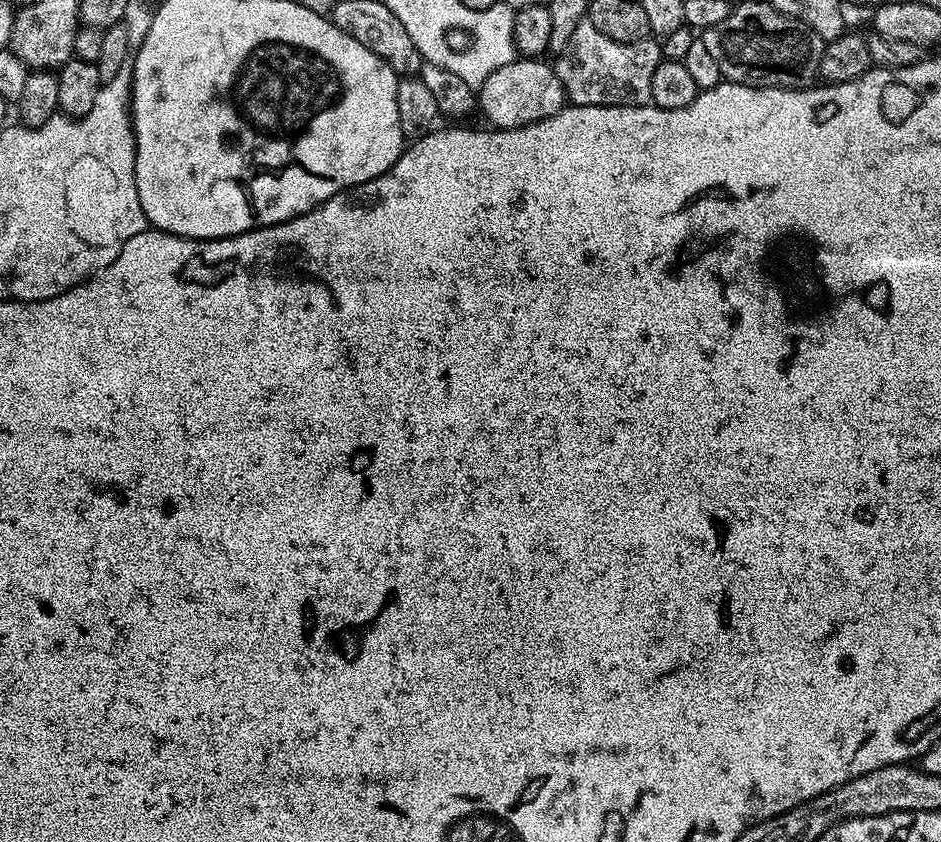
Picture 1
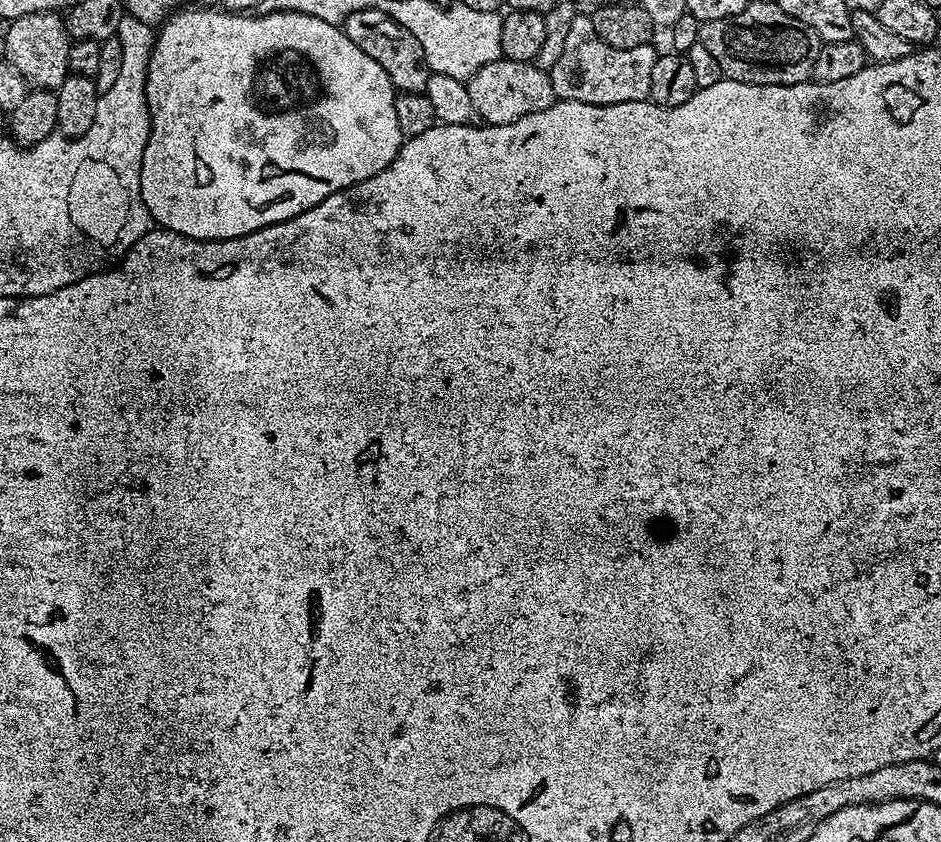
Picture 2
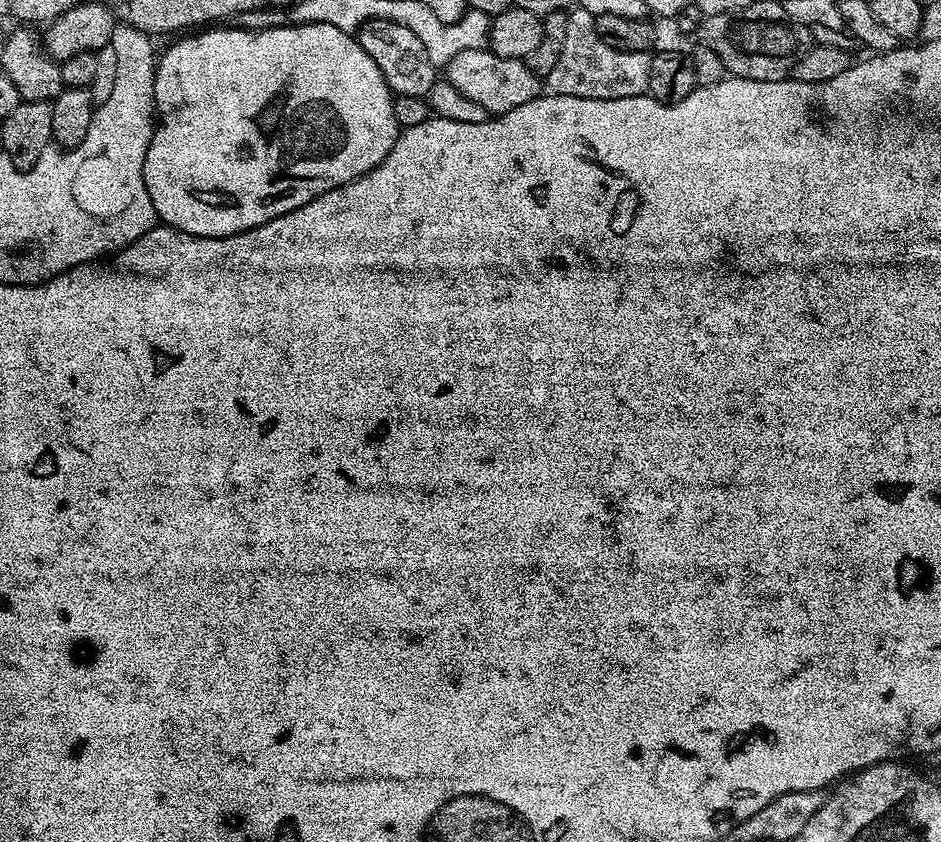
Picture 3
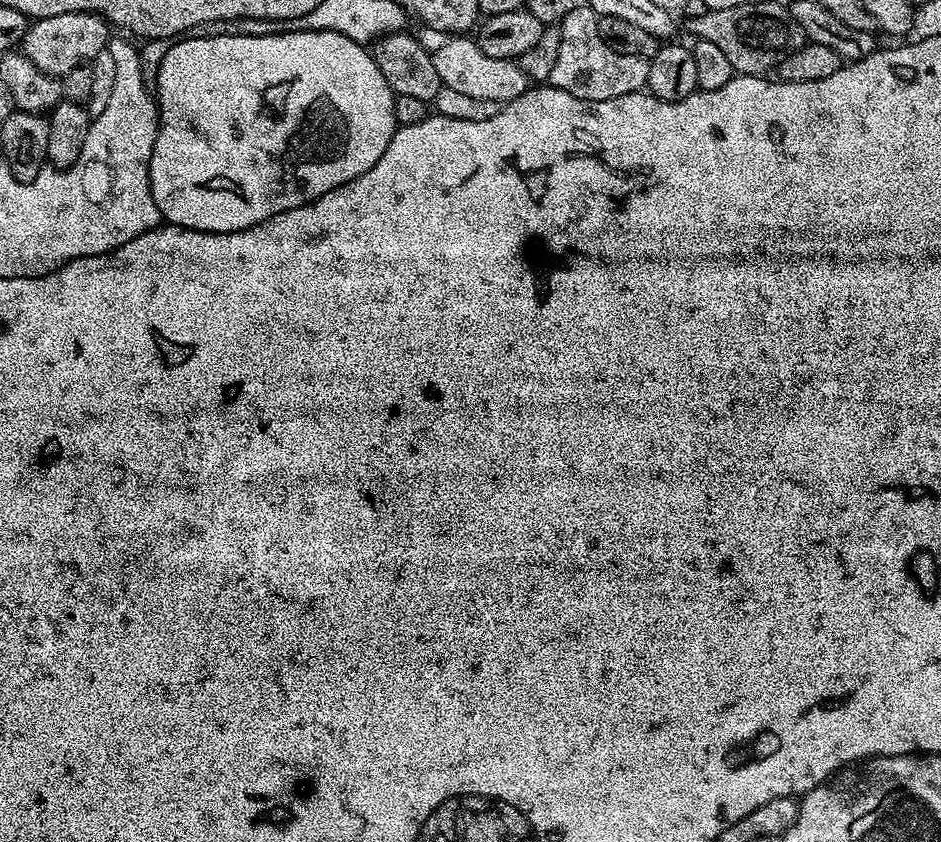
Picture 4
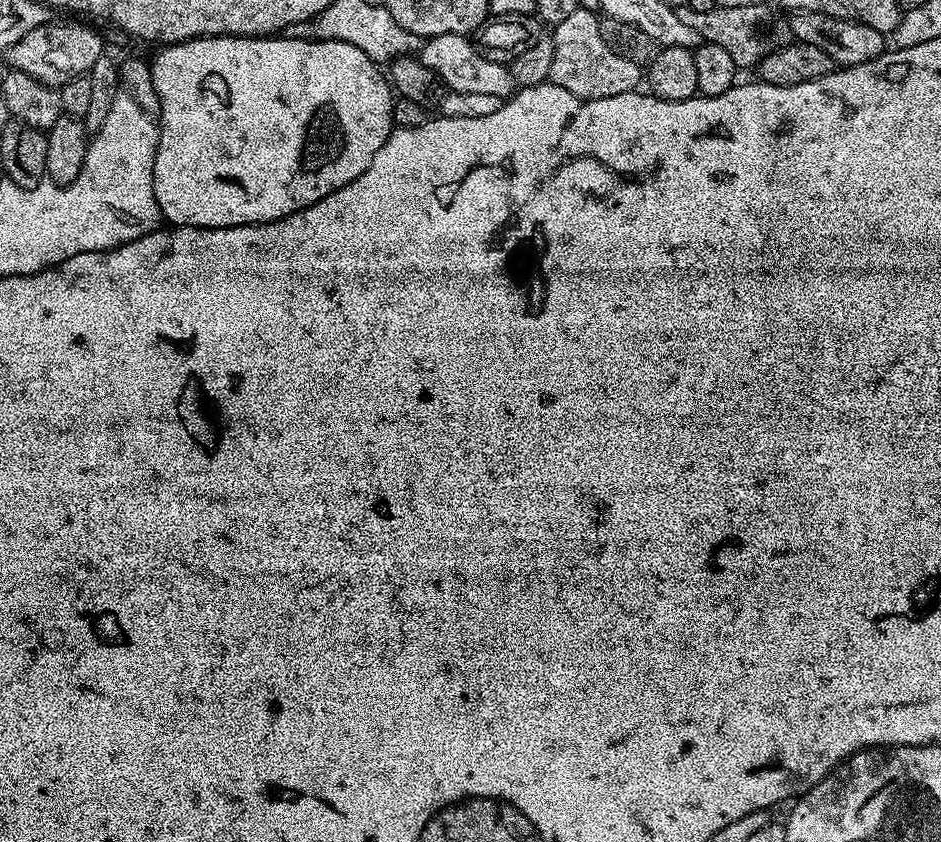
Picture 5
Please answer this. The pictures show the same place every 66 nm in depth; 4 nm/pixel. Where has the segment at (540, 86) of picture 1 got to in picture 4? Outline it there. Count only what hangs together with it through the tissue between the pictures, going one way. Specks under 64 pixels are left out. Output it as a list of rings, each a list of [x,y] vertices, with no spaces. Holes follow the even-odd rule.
[[[456,34],[445,39],[444,45],[432,52],[432,61],[438,70],[438,78],[443,87],[459,90],[461,94],[466,94],[470,98],[486,98],[503,106],[517,100],[530,87],[528,75],[517,61],[490,58],[490,54],[482,54],[475,39],[464,34]]]

